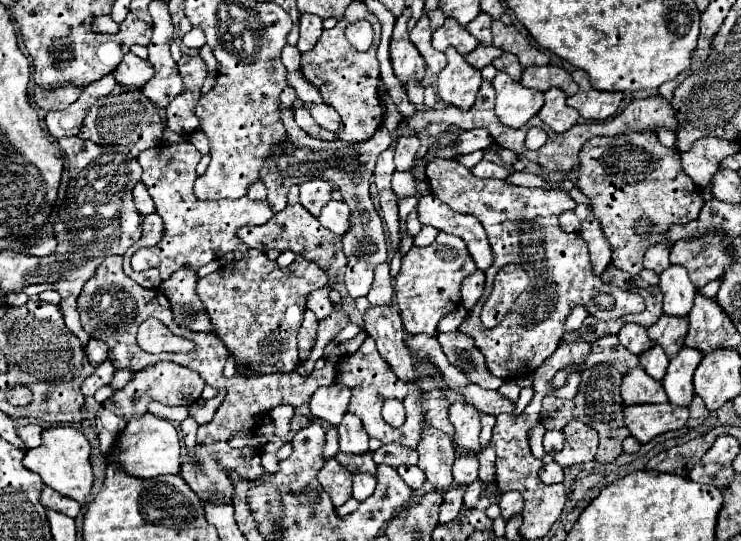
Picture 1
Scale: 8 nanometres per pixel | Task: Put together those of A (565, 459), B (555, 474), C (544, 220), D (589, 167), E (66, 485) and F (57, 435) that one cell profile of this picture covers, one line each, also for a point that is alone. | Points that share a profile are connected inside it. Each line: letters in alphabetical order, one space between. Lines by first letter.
A
B
C
D
E F

